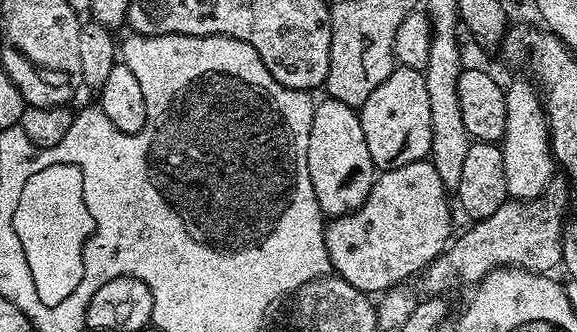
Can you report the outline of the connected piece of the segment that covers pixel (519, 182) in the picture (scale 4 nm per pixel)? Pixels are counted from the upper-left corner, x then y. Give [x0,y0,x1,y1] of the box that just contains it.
[499,79,555,200]

